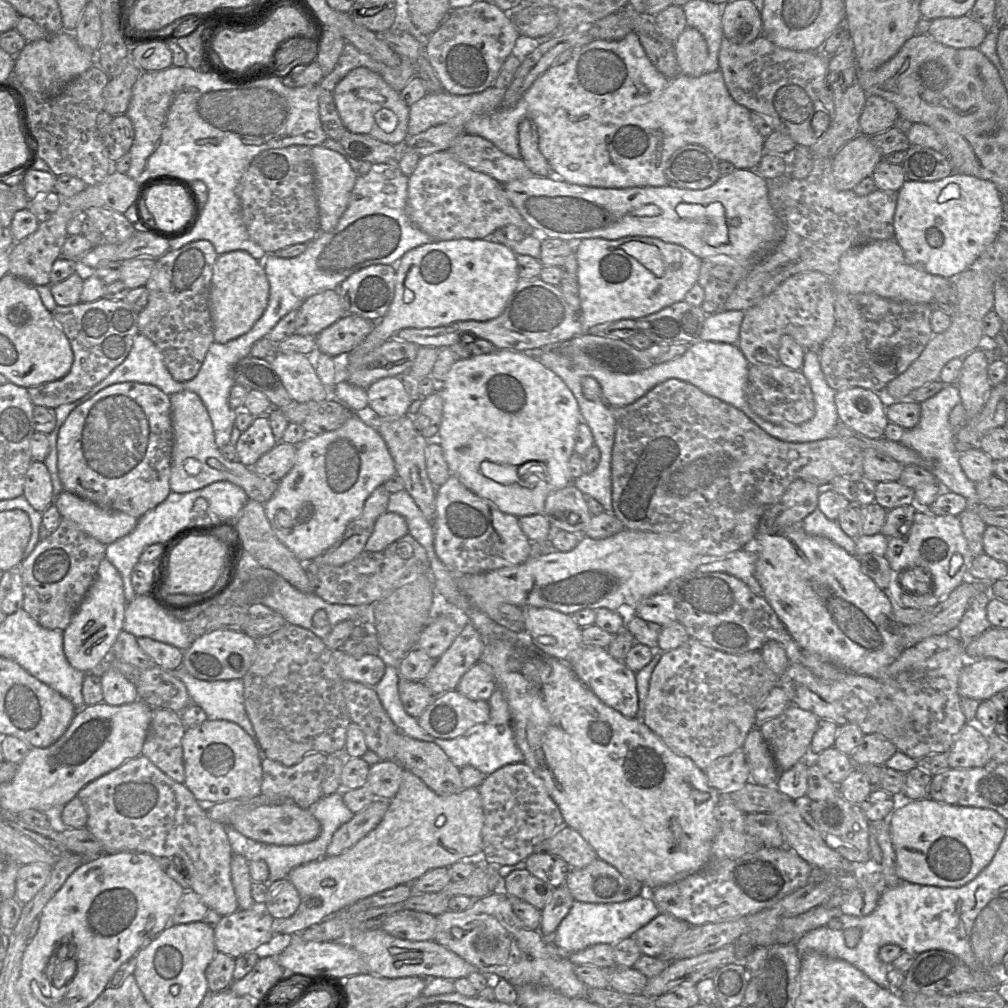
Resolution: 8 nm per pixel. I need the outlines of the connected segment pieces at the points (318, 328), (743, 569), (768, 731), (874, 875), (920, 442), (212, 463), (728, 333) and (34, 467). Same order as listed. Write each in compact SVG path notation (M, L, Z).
M325 290L306 299L298 309L295 333L317 336L346 314L336 290Z
M751 546L728 553L716 559L715 562L700 565L696 568L701 573L724 572L743 581L750 590L763 596L763 590L755 577L757 553Z
M791 704L781 715L758 727L780 771L810 759L810 744L818 721L812 712Z
M873 860L853 865L854 870L848 874L853 874L856 877L857 886L847 891L839 908L845 915L864 917L875 909L879 897L885 889L884 883L882 882L880 865Z
M946 385L938 394L920 403L921 413L915 427L905 430L900 443L919 453L930 462L930 471L943 490L963 496L970 506L978 506L976 485L964 474L959 464L960 453L956 449L955 432L949 423L951 410L961 401L956 385Z
M183 390L171 394L171 417L173 447L171 457L170 489L175 493L187 493L201 489L217 481L229 481L241 487L248 500L265 504L277 490L278 483L266 476L257 474L239 462L224 458L215 443L212 422L201 398L194 392Z
M741 310L720 311L707 315L698 339L703 342L737 346L744 315L745 311Z
M44 462L31 463L25 477L23 496L35 510L41 513L53 504L53 485Z

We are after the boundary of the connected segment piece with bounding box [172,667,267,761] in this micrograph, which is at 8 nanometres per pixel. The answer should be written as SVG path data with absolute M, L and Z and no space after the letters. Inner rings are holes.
M183 667L172 672L185 684L191 702L199 705L209 720L228 720L238 724L253 739L260 759L262 761L267 759L246 712L242 679L200 680L188 673Z

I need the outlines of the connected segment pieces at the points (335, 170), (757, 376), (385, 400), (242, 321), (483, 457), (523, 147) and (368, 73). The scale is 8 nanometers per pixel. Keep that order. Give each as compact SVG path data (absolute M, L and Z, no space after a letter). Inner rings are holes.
M322 146L311 147L320 232L333 230L344 212L358 173L339 153Z
M782 364L749 365L747 402L751 410L773 424L803 424L815 414L815 403L809 383L801 371Z
M389 376L378 379L371 383L366 391L369 413L380 418L405 416L412 403L400 377Z
M243 250L218 256L210 286L210 312L215 342L224 344L247 333L263 315L269 300L269 281L263 263Z
M496 350L490 354L459 359L452 365L442 383L435 381L435 391L438 391L442 397L443 414L437 437L434 440L442 447L444 459L447 462L450 472L455 475L466 488L479 497L492 501L502 512L516 517L535 514L543 515L547 496L573 482L574 479L570 476L568 463L571 456L575 453L574 446L577 430L580 423L583 422L581 412L576 398L563 380L532 355L524 353L523 351ZM529 461L537 461L543 464L546 469L546 480L540 480L533 488L524 487L522 485L522 479L519 477L519 468Z
M525 118L519 123L518 144L521 158L535 176L553 177L551 166L538 148L536 125L529 118Z
M365 67L351 70L336 86L334 103L345 128L355 134L366 134L381 142L401 146L408 137L409 108L399 92L376 72Z

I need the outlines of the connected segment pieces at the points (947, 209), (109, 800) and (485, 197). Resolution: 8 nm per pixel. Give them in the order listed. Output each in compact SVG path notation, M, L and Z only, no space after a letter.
M953 172L935 181L907 179L898 191L894 215L894 238L902 248L906 262L930 274L955 279L974 264L981 252L994 241L1003 225L1000 192L993 182L986 179Z
M140 755L98 777L77 794L86 806L86 828L100 841L104 852L139 851L155 858L179 856L185 865L188 890L200 896L209 909L227 916L239 909L231 877L232 848L227 826L211 819L186 787Z
M450 151L421 157L408 179L407 214L434 242L489 239L496 230L507 225L519 227L526 235L533 231L508 199L503 184L467 167Z

